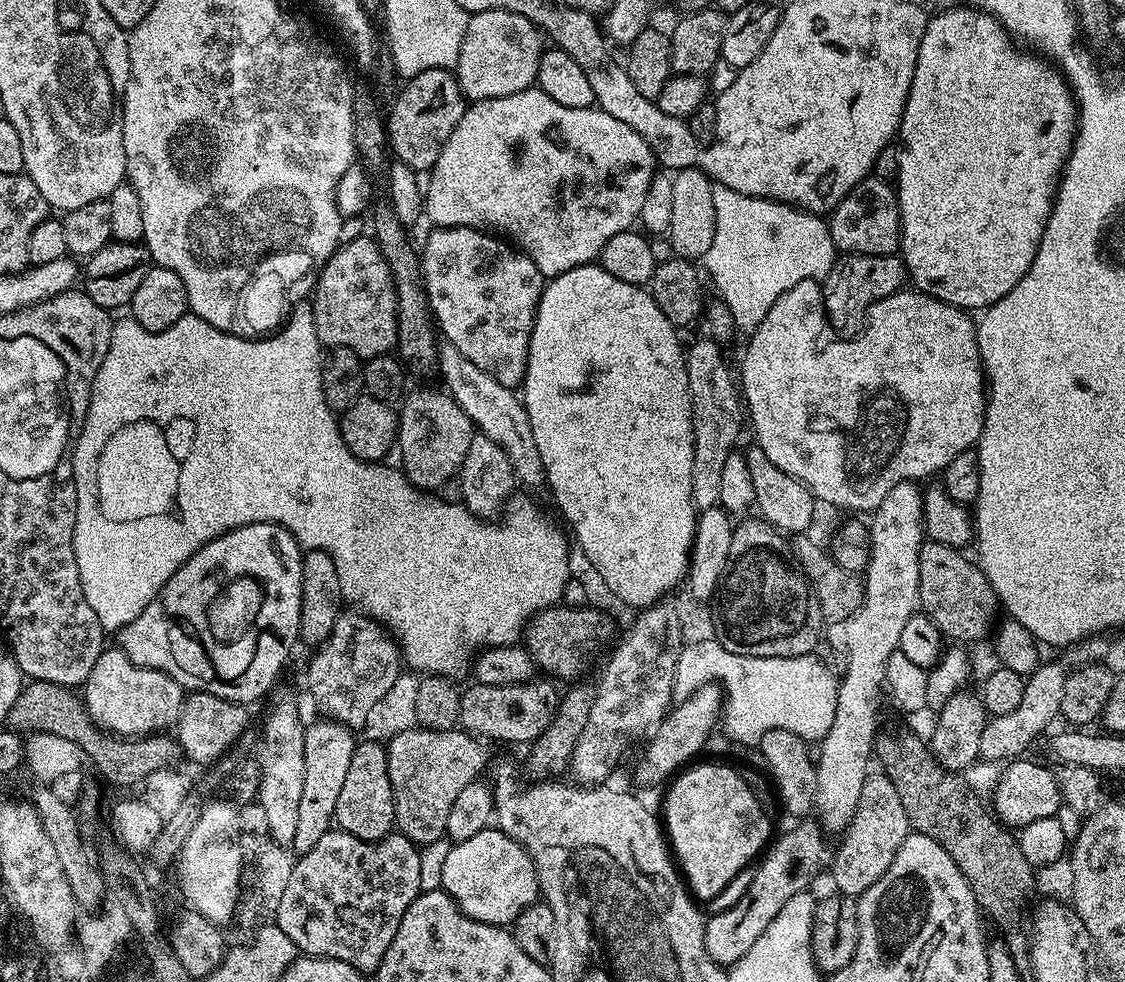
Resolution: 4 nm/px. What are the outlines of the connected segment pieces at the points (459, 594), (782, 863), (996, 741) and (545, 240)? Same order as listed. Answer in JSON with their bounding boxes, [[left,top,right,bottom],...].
[[71,300,570,678],[705,820,832,964],[980,663,1066,762],[424,86,657,278]]

